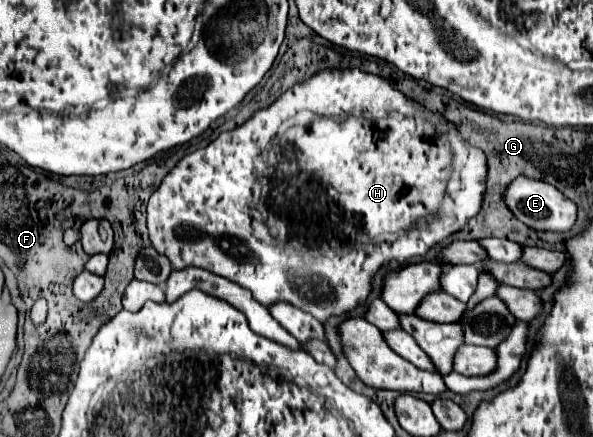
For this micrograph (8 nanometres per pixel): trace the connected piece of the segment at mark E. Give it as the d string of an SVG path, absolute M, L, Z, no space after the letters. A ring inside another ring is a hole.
M520 176L512 180L508 188L504 188L504 204L508 210L526 226L534 230L556 230L556 232L566 232L572 228L576 220L576 206L572 200L568 200L562 192L552 188L552 184L538 182L526 176Z

